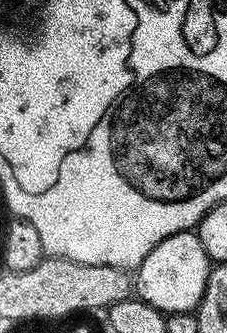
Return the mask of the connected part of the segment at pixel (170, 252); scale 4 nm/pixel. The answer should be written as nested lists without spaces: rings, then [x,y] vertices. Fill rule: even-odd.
[[[191,230],[172,234],[168,238],[164,238],[164,242],[157,244],[148,254],[148,258],[144,258],[144,262],[138,265],[136,269],[137,299],[148,302],[152,306],[156,306],[156,310],[167,314],[171,312],[194,312],[199,302],[204,298],[204,290],[208,286],[211,267],[211,258],[204,250],[204,245],[200,243],[197,231]]]

